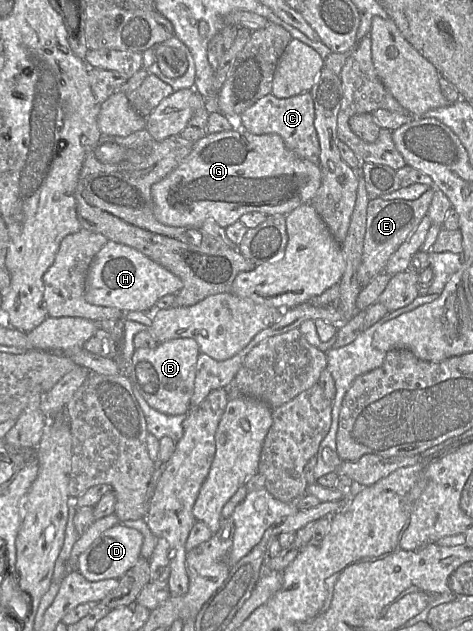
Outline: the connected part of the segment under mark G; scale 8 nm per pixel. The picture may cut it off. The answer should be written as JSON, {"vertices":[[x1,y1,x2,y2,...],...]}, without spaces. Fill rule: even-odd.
{"vertices":[[235,126,229,131,207,134,196,142,190,154,173,171,152,185,151,195,154,215,162,224,200,229,205,220,212,218,226,228,248,212,286,216,302,204,310,203,320,185,319,164,298,157,286,147,279,135,256,135]]}

